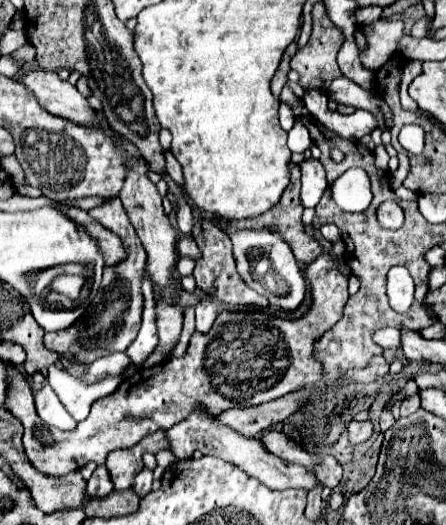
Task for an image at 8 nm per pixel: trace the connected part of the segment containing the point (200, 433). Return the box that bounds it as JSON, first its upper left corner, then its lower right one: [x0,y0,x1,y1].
[165,411,323,491]

